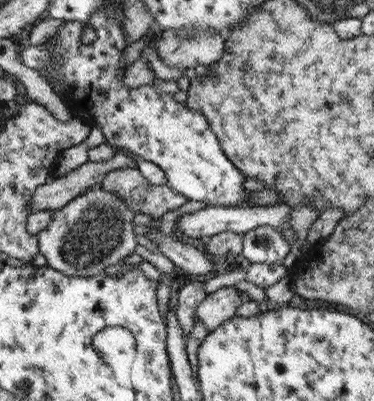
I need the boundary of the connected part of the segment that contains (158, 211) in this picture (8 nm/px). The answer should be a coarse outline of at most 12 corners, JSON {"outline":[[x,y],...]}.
{"outline":[[139,168],[107,172],[99,184],[135,213],[161,218],[189,200]]}

